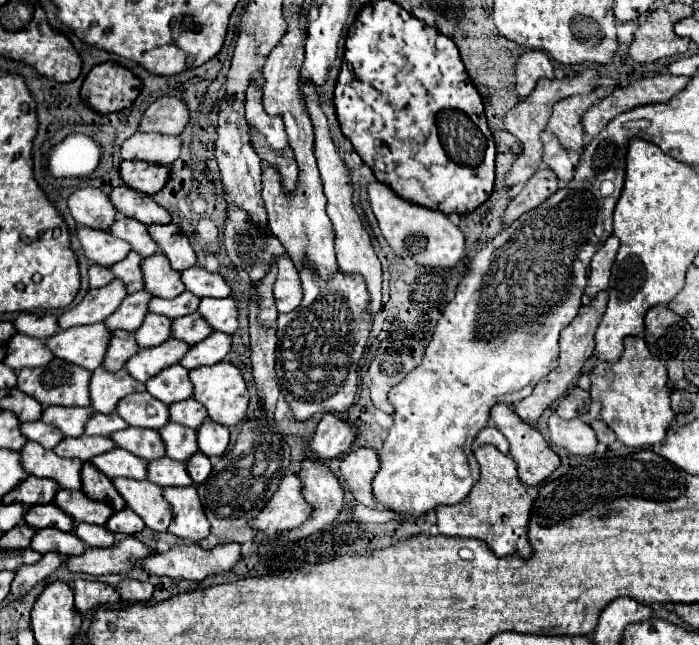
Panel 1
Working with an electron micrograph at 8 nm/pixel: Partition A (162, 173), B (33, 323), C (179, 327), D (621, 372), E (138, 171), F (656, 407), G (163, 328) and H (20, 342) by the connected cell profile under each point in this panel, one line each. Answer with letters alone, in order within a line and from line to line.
A E
B
C
D F
G
H

